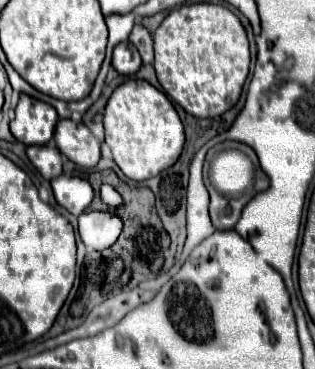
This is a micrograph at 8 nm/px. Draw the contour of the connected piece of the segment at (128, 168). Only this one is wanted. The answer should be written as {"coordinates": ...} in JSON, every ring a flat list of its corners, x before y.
{"coordinates":[[128,79,114,89,104,111,104,129,116,165,132,181,146,181,170,169,184,149,184,125,174,105,148,81]]}

